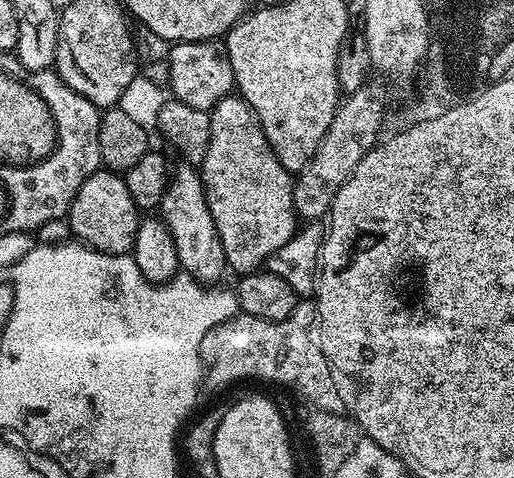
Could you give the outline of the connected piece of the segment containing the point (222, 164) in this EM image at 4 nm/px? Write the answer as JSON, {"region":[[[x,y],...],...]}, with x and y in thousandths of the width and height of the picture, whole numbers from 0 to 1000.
{"region":[[[449,197],[436,203],[407,236],[412,289],[405,297],[405,322],[389,347],[405,439],[412,448],[412,464],[420,464],[420,490],[428,490],[442,554],[457,561],[463,573],[500,569],[516,554],[518,542],[537,531],[537,523],[545,523],[545,515],[553,515],[553,506],[560,506],[584,475],[584,454],[572,437],[574,370],[537,331],[498,238],[469,201]]]}

